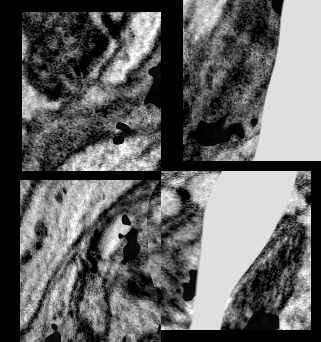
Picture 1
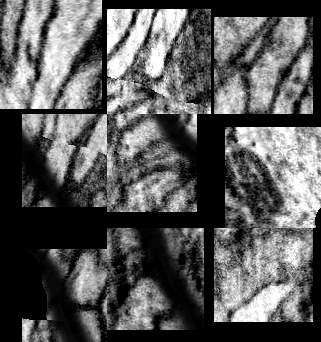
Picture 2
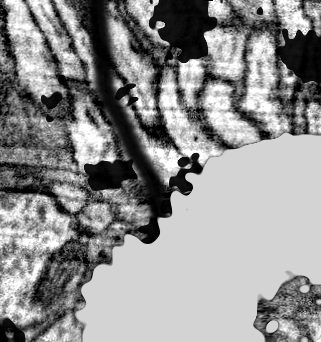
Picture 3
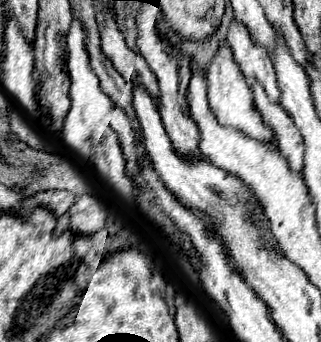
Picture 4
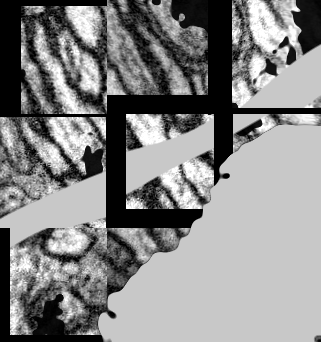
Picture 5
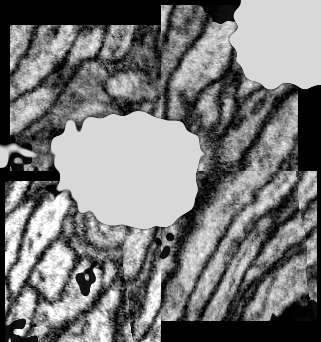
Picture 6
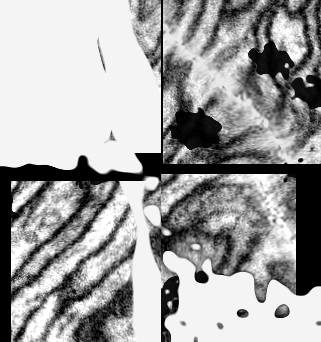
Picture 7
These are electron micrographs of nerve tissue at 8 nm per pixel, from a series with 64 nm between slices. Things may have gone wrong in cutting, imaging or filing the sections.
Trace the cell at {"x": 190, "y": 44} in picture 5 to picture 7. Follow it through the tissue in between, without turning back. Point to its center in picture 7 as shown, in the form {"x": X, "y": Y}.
{"x": 145, "y": 7}

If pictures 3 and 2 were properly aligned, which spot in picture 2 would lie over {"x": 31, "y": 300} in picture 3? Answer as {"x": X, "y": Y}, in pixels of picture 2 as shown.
{"x": 288, "y": 209}

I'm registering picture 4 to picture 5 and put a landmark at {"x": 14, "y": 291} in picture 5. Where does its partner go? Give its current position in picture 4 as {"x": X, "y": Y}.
{"x": 0, "y": 291}

